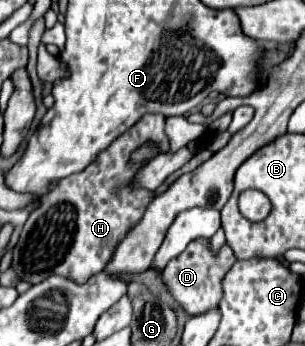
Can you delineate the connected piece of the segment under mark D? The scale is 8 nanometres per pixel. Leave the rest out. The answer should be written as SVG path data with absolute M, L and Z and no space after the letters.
M197 238L187 244L187 248L173 258L163 270L163 284L175 298L175 302L189 314L199 316L209 310L219 308L219 300L223 298L223 278L229 268L235 264L235 254L229 244L223 244L219 252L213 252L209 238Z

